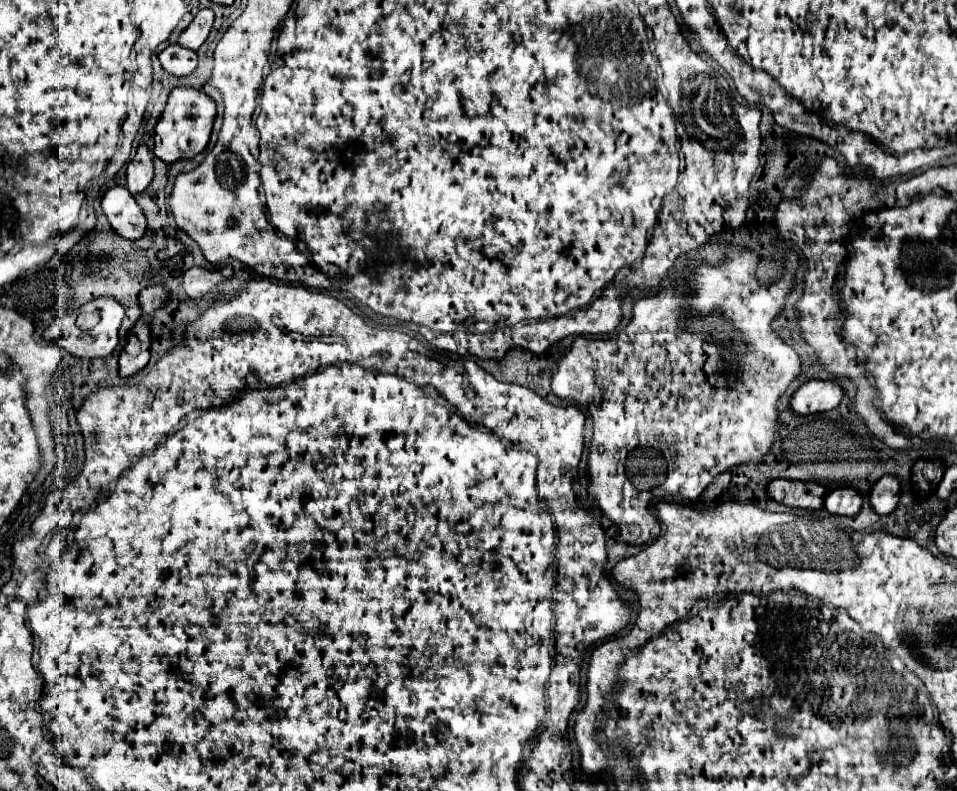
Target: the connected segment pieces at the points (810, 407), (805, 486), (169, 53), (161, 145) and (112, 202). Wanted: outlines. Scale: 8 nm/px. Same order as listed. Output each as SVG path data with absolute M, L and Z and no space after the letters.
M806 381L790 399L790 409L798 415L816 415L838 407L842 389L834 381Z
M772 479L766 485L766 493L770 499L786 505L786 507L802 507L802 509L818 509L822 507L822 497L826 489L818 483L790 481L790 479Z
M168 45L160 55L158 55L162 67L174 75L174 77L186 77L196 69L196 51L184 49L180 45Z
M190 87L172 89L168 103L154 129L154 141L156 141L154 157L162 159L164 163L174 163L180 159L192 159L200 155L208 145L214 115L216 115L216 105L208 95Z
M110 187L102 199L102 209L108 215L112 229L124 239L136 241L146 231L146 217L126 187Z

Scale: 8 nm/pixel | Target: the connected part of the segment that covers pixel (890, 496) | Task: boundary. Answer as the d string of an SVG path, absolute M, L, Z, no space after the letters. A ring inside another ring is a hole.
M882 477L874 483L874 487L870 489L870 505L878 515L888 515L894 511L896 503L898 503L898 495L900 493L900 483L896 477Z

